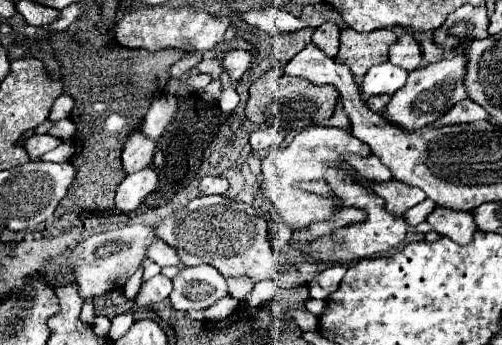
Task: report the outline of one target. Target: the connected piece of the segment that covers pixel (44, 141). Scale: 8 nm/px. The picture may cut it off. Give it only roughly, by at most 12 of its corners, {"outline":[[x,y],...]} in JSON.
{"outline":[[33,135],[25,141],[29,157],[35,161],[43,153],[61,145],[53,135]]}

